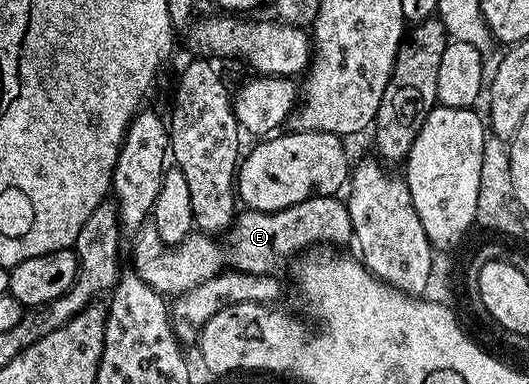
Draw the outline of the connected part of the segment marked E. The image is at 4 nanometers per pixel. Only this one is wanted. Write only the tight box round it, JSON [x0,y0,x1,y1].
[134,196,353,295]

